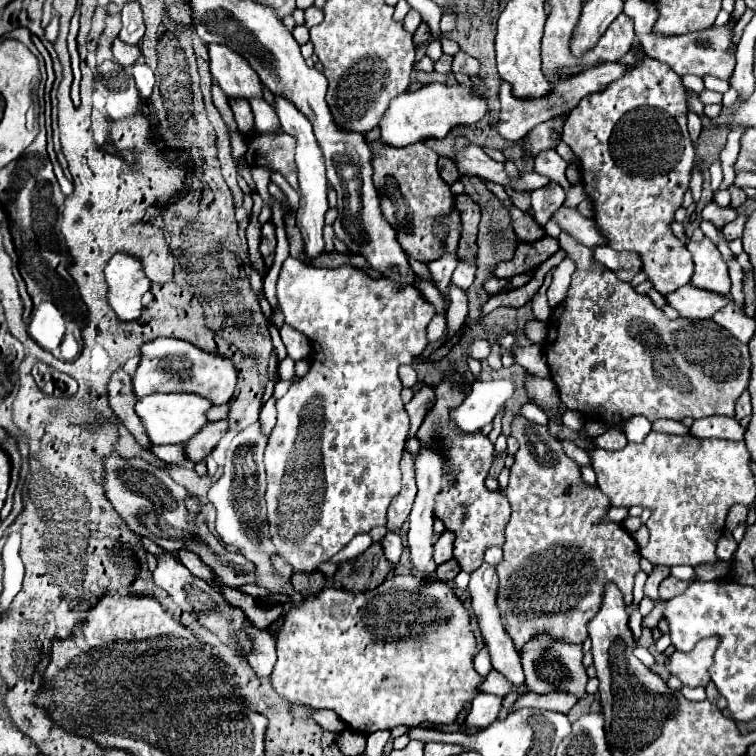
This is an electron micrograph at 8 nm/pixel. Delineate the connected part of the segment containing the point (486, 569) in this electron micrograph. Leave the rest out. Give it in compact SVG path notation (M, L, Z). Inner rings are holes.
M483 562L473 574L471 574L471 580L469 580L469 592L473 596L473 610L475 610L475 620L477 620L477 626L481 630L481 636L483 640L487 642L487 648L489 648L489 654L491 654L491 664L497 672L501 672L509 682L513 682L515 686L523 686L525 682L525 676L523 676L523 666L521 666L521 658L509 638L509 634L505 634L505 628L501 624L501 616L499 616L499 608L497 608L497 574L495 574L495 568L487 562Z

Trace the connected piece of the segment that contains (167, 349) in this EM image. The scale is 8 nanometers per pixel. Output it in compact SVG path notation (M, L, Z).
M155 338L141 346L141 360L133 376L133 392L137 398L157 392L193 392L209 398L213 404L227 404L237 384L237 372L231 360L199 350L197 346L177 338Z

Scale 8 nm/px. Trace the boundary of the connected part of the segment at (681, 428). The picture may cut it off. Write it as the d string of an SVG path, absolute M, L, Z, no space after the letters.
M659 419L652 424L652 430L675 435L686 435L690 428L683 425L680 421L671 419Z

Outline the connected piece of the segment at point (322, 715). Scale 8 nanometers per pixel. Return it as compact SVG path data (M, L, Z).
M318 709L312 716L313 720L322 728L337 734L344 730L347 725L335 714L327 709Z

